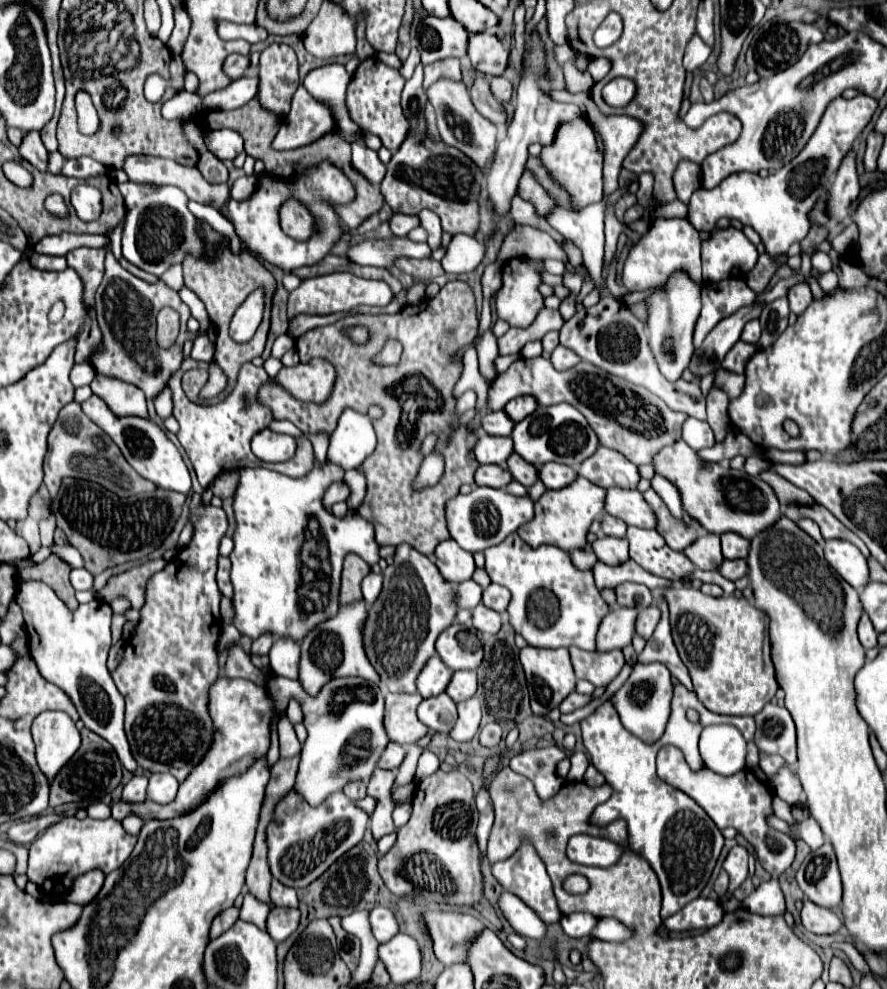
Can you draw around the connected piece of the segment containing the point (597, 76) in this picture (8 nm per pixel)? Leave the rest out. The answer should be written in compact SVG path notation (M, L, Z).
M593 58L587 70L591 72L593 80L597 82L597 80L601 80L603 76L607 76L607 72L611 70L611 60L609 60L609 58Z

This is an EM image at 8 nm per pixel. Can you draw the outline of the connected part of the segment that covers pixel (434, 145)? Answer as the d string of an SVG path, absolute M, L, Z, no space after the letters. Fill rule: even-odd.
M421 76L419 86L415 86L415 80L407 80L403 94L401 94L401 106L403 114L407 116L411 124L411 132L407 142L387 164L387 176L381 182L381 194L385 196L385 202L391 204L393 212L403 214L419 214L423 208L429 208L439 214L443 230L451 234L475 234L479 214L477 214L477 196L481 190L479 178L483 178L483 172L467 158L461 156L457 148L451 148L443 142L431 142L425 138L425 124L423 124L423 108L425 108L425 90L421 88ZM411 144L411 148L407 148ZM417 146L417 148L413 148ZM409 152L409 156L407 156Z

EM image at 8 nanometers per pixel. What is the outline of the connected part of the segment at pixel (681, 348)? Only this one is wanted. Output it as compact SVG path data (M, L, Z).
M675 272L643 302L647 308L645 328L649 334L649 348L657 360L661 374L665 374L673 382L689 366L689 360L693 356L693 328L701 310L701 286L693 278L685 276L685 272Z

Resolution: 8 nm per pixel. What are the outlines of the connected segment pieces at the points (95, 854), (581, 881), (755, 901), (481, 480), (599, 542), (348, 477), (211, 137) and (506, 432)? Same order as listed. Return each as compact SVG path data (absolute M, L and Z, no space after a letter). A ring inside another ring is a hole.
M63 818L61 822L49 826L31 846L29 846L29 868L27 876L47 894L65 894L71 888L75 876L89 872L93 868L101 868L105 874L113 868L119 868L131 854L137 836L131 836L123 830L121 822L107 818L107 820L77 820L77 818ZM71 872L69 878L63 878Z
M585 876L567 877L563 883L564 889L571 894L583 894L589 890L589 882Z
M771 878L769 882L761 884L751 896L748 896L742 906L747 908L753 914L761 914L761 916L779 916L785 910L785 900L779 888L779 882L775 878Z
M479 466L475 472L477 486L491 486L491 488L505 488L513 480L511 472L503 466Z
M597 538L593 544L593 552L597 554L597 558L609 566L619 566L623 562L629 560L629 552L627 552L627 544L625 538Z
M347 470L343 482L349 484L349 500L347 500L347 506L349 508L357 508L357 504L365 496L365 476L359 470Z
M207 130L205 132L205 146L211 154L219 160L233 160L239 152L243 152L241 134L235 130Z
M487 412L481 420L481 426L487 434L491 436L511 436L513 430L513 420L503 412Z

